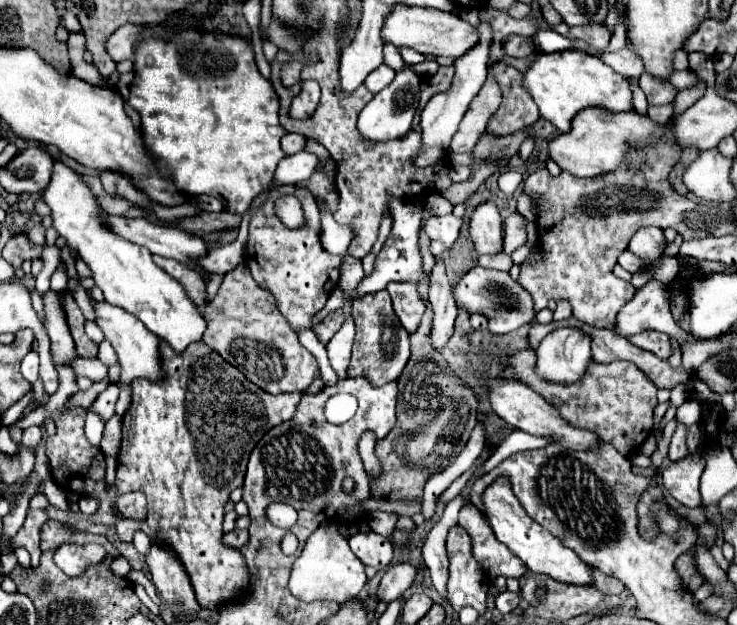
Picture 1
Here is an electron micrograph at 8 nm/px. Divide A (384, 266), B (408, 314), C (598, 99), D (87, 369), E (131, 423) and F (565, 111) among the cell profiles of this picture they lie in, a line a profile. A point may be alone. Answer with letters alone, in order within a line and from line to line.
A
B
C F
D
E

